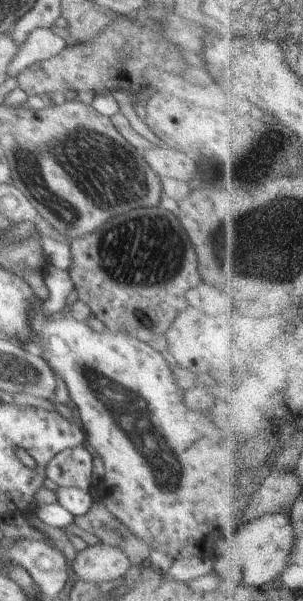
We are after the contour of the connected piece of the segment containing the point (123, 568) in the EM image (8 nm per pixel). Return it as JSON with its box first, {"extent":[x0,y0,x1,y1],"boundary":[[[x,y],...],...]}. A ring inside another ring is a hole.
{"extent":[73,542,132,584],"boundary":[[[103,542],[79,551],[73,561],[74,576],[92,584],[125,577],[132,567],[124,551]]]}

